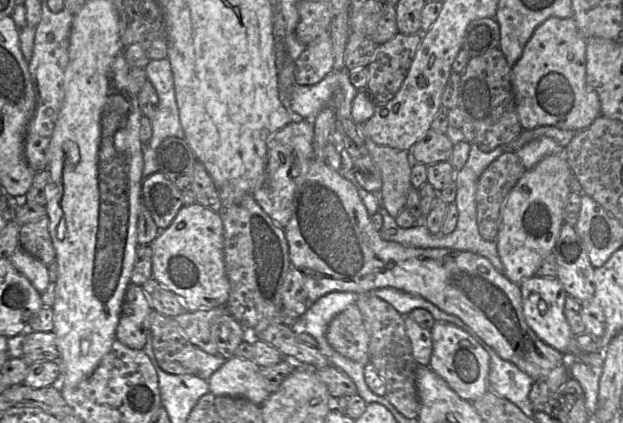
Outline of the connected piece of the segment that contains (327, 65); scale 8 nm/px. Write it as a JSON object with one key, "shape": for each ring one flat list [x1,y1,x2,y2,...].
{"shape":[[320,36,295,61,295,83,299,86,314,85,333,70,333,64,331,36]]}

